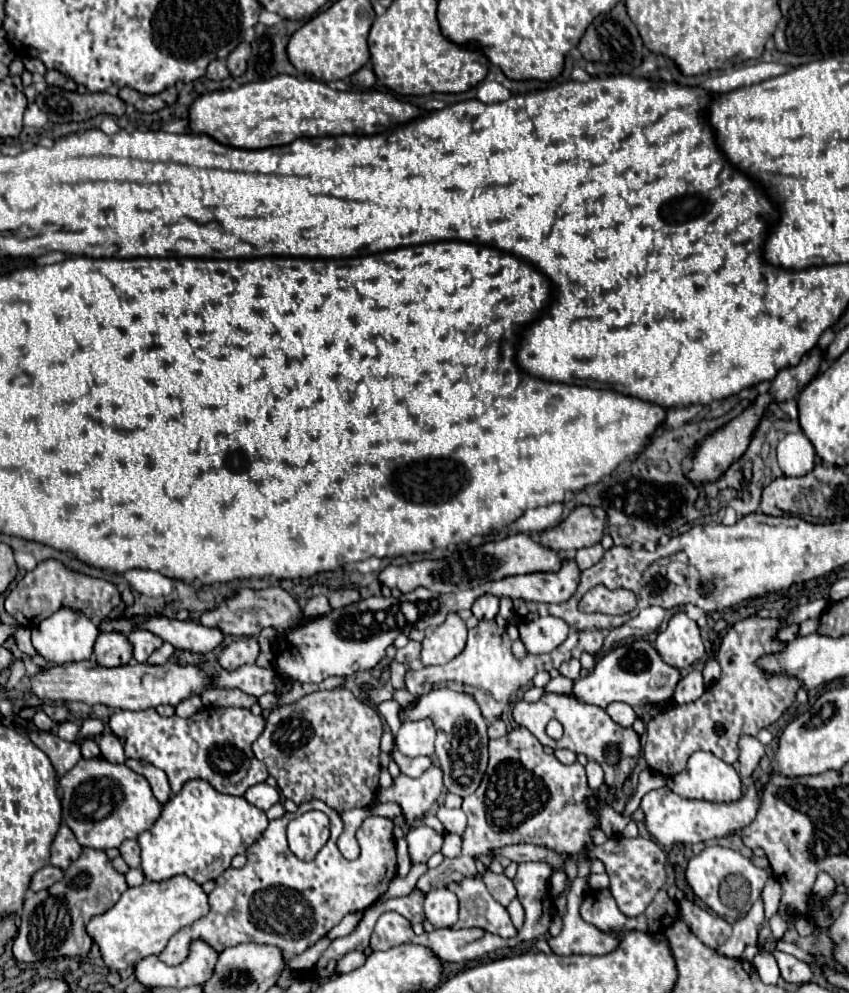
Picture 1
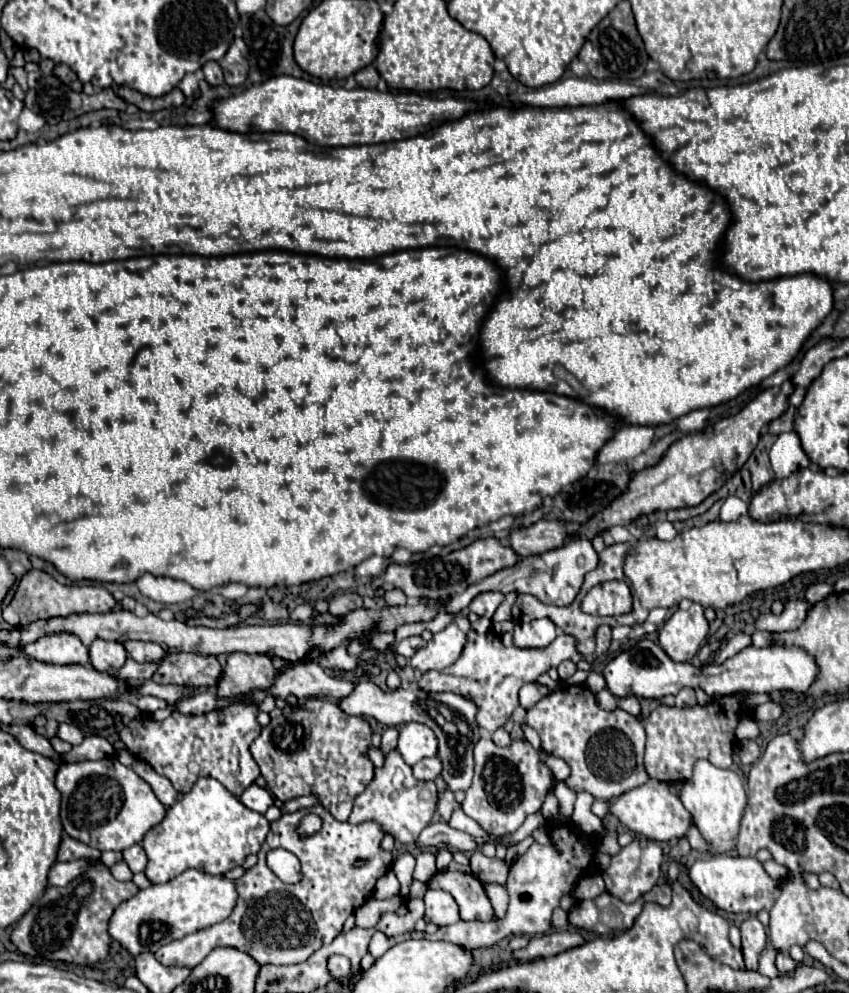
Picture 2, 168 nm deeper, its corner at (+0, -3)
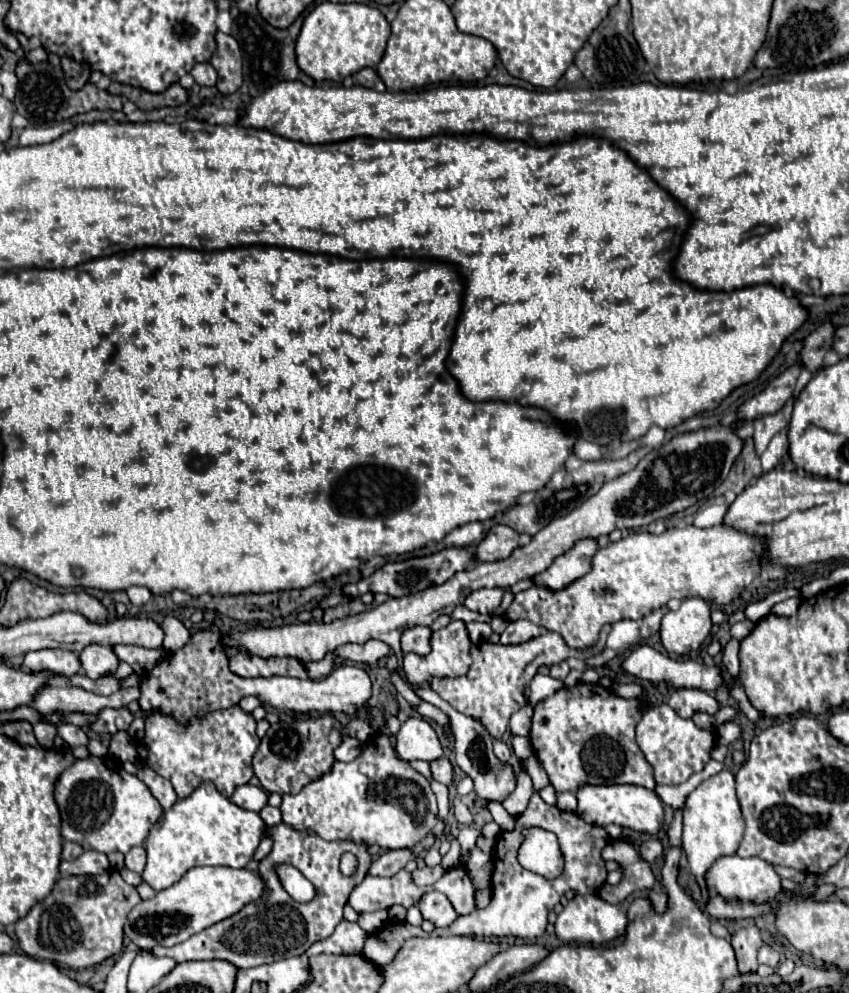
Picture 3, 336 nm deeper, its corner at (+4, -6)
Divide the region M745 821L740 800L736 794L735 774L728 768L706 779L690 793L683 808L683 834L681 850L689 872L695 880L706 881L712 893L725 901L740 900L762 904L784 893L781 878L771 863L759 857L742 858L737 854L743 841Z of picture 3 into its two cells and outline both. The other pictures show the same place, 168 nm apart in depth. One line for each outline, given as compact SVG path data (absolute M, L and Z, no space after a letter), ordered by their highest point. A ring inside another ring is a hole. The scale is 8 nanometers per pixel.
M728 768L706 779L690 793L683 808L683 834L681 850L689 872L695 880L702 881L705 873L719 857L737 854L743 841L745 821L740 800L736 794L735 774Z
M738 854L719 857L705 873L704 880L712 893L720 895L725 901L740 900L762 904L772 901L777 895L784 893L780 886L781 878L776 874L771 863L759 857L742 858Z

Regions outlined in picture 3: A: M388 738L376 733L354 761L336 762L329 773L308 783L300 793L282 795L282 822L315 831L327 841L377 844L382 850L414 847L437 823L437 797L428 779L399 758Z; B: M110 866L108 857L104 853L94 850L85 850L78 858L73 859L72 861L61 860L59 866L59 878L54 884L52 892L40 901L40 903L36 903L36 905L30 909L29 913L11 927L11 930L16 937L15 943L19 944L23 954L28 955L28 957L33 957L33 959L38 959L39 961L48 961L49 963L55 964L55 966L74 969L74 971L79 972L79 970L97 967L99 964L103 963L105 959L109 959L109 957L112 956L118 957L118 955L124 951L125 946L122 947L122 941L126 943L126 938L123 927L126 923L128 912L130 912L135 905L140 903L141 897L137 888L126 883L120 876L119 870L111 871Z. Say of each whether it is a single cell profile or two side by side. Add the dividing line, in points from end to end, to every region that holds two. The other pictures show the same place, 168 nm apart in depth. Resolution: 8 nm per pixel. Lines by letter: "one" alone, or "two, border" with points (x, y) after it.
A: one
B: two, border (110, 871), (93, 875), (68, 875), (59, 878)

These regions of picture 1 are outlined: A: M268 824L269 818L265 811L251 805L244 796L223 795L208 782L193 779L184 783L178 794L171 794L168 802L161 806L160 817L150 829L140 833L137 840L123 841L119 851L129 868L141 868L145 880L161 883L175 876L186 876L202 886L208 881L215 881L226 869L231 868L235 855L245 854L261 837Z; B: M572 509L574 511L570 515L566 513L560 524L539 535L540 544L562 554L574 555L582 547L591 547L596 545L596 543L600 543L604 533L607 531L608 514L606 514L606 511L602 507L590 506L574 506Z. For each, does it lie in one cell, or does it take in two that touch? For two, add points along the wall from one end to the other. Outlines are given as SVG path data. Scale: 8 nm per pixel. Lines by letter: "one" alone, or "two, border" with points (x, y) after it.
A: two, border (137, 840), (140, 850), (141, 867)
B: one

